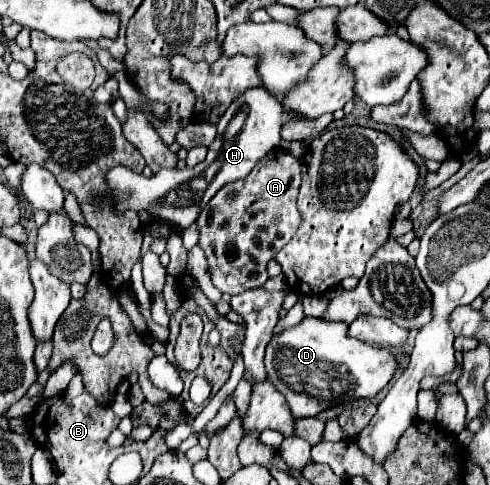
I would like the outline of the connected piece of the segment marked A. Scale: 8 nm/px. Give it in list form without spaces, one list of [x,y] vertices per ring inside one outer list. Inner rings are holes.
[[[277,147],[269,151],[253,171],[233,183],[221,187],[215,197],[201,209],[197,217],[199,245],[205,251],[211,283],[229,295],[239,295],[249,289],[263,287],[269,279],[267,263],[295,235],[297,193],[301,183],[301,161]]]

